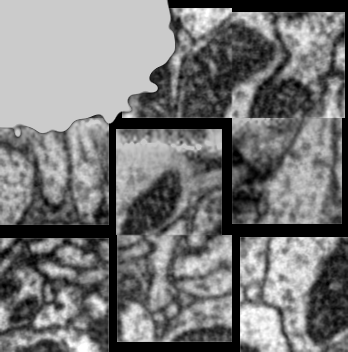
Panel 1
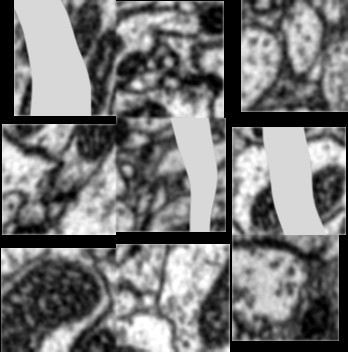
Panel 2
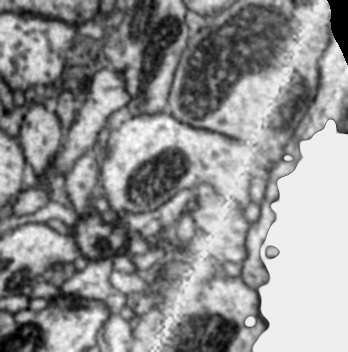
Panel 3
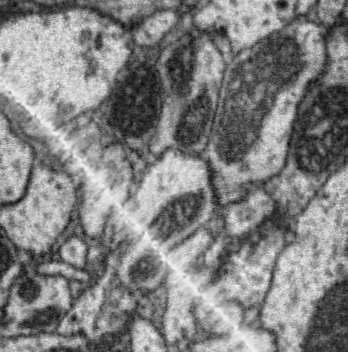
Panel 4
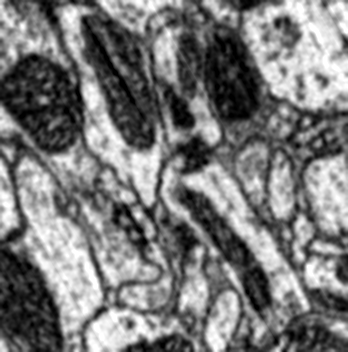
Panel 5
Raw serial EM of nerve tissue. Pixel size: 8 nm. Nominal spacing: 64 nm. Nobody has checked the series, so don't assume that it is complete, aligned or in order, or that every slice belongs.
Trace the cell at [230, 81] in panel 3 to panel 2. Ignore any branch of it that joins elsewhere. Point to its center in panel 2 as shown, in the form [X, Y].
[39, 318]

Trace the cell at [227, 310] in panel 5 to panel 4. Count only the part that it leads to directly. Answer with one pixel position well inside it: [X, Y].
[148, 346]

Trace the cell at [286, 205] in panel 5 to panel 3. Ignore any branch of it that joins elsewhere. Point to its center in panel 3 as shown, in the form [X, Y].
[41, 133]

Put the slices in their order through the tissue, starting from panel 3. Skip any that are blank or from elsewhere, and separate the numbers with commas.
3, 2, 1, 4, 5

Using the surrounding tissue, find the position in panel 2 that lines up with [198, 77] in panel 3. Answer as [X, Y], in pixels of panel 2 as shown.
[10, 331]

